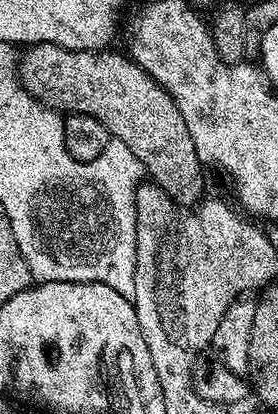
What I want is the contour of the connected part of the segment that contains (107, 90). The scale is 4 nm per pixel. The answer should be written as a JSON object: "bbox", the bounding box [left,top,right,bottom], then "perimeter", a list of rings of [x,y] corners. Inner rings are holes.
{"bbox":[18,43,206,209],"perimeter":[[[37,43],[29,46],[28,51],[19,56],[18,70],[20,84],[45,107],[51,107],[61,113],[74,115],[92,115],[112,137],[130,145],[130,153],[138,157],[140,166],[150,176],[151,182],[158,184],[162,190],[180,207],[189,209],[205,198],[204,174],[206,168],[201,163],[194,149],[194,137],[178,113],[174,97],[154,77],[150,77],[127,54],[119,55],[116,49],[103,51],[71,51],[58,45]]]}

